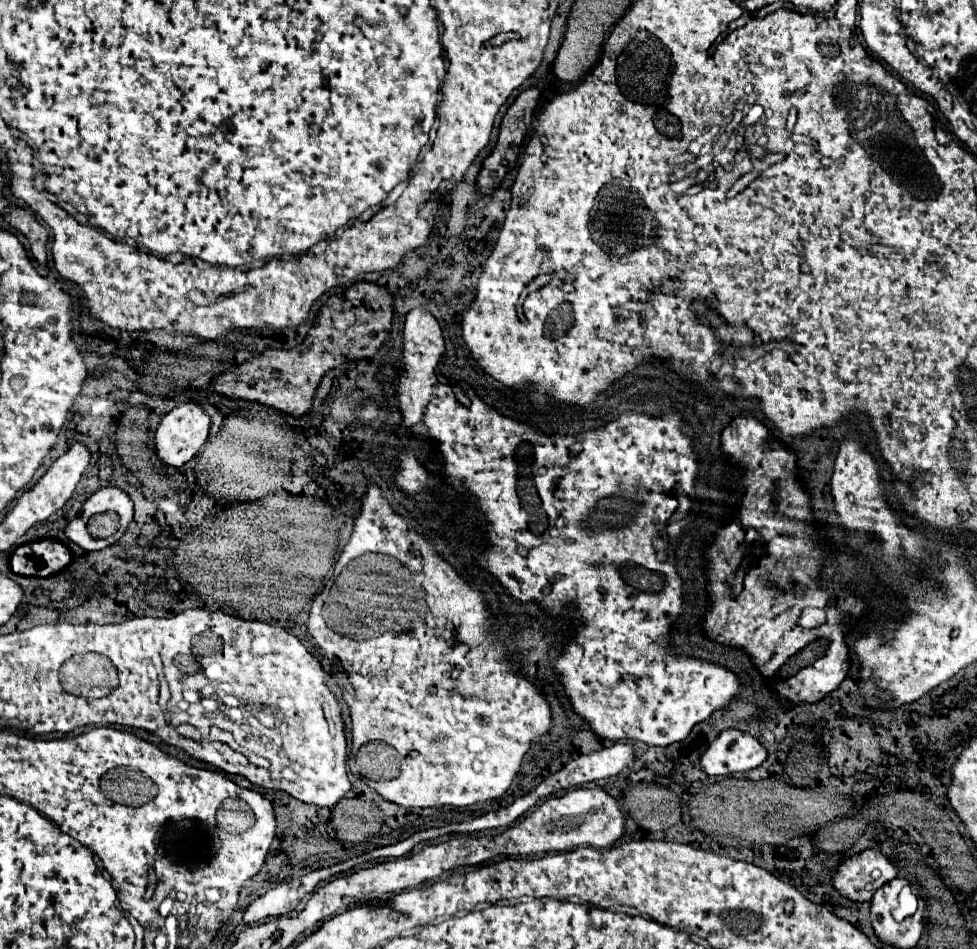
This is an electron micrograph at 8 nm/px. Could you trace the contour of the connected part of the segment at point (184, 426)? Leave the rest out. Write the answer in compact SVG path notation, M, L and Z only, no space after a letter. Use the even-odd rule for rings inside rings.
M185 403L167 413L155 431L155 453L167 467L179 469L185 465L209 435L211 419L195 403Z

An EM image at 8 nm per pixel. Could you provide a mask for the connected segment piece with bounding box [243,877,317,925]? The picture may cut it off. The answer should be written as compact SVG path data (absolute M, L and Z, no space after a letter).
M301 877L293 883L277 885L275 889L267 891L263 897L255 899L245 909L243 923L253 925L267 917L283 917L287 913L293 913L299 907L299 903L313 891L315 885L317 885L317 881L313 881L309 877Z

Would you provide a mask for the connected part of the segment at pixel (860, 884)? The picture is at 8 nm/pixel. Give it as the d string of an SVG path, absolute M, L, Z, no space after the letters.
M867 849L845 859L835 875L831 877L831 885L841 893L841 897L863 903L871 901L871 895L877 887L897 877L897 867L879 851Z

